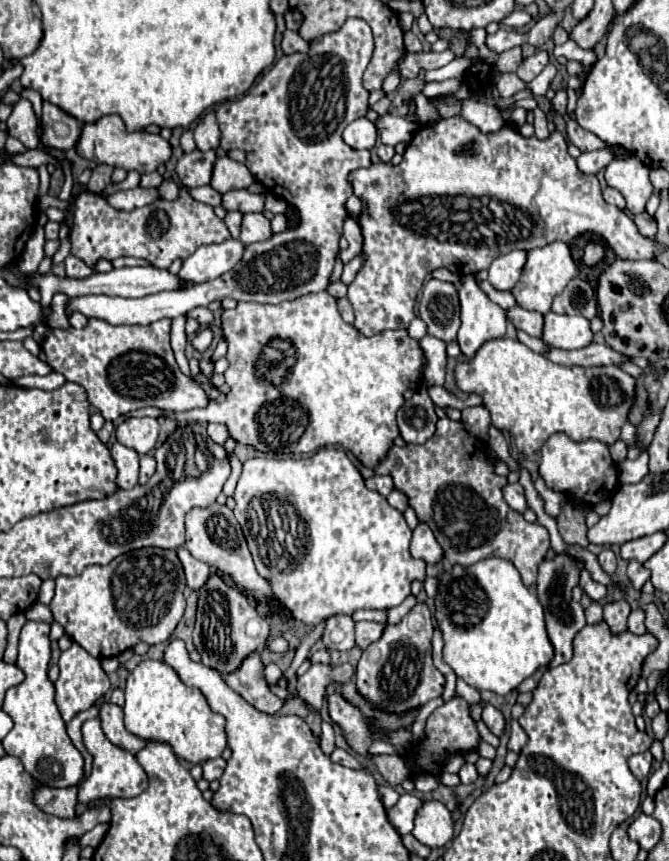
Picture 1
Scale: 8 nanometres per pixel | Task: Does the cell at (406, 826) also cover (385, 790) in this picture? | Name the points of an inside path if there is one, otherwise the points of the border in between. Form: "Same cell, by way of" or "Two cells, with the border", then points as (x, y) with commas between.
Two cells, with the border (387, 810), (391, 809), (392, 807), (394, 807), (394, 805), (396, 805), (396, 803), (398, 803), (398, 801), (400, 800), (400, 795)

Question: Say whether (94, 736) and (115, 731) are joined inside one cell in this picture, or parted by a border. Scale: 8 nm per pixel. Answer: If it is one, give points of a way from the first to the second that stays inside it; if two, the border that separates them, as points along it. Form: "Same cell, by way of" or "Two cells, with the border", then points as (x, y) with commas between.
Two cells, with the border (99, 717), (102, 720), (102, 729), (106, 737), (114, 745), (135, 755)

